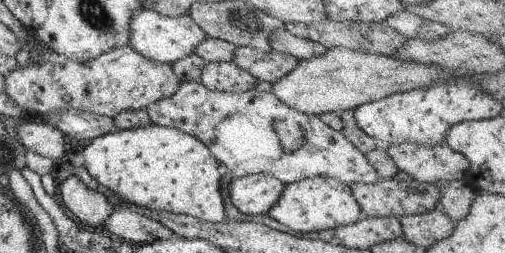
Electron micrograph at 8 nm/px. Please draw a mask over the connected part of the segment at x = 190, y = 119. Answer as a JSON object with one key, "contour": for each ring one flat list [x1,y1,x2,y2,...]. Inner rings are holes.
{"contour":[[182,82,177,92,145,108,152,124,179,129,196,136,235,178,268,174,283,184,309,177,334,178,353,183,375,184,380,180,366,156,341,131,332,129,319,116,288,107,271,92,212,91,200,82]]}

